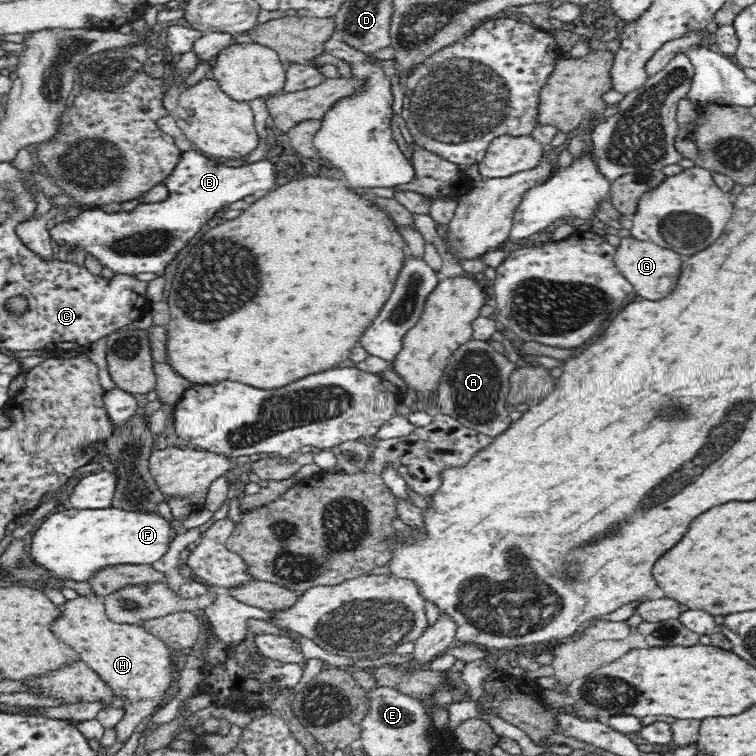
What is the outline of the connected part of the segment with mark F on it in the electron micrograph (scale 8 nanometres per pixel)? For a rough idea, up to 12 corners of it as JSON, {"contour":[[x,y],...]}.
{"contour":[[65,509],[31,536],[31,560],[88,583],[169,548],[160,514]]}

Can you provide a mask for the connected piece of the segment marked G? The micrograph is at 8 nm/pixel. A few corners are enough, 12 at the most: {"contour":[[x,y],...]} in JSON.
{"contour":[[633,236],[614,263],[636,294],[660,300],[682,272],[676,252]]}

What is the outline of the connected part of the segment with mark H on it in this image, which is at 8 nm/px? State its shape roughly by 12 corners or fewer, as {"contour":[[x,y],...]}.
{"contour":[[102,598],[62,604],[53,632],[124,704],[116,739],[162,704],[172,652]]}

